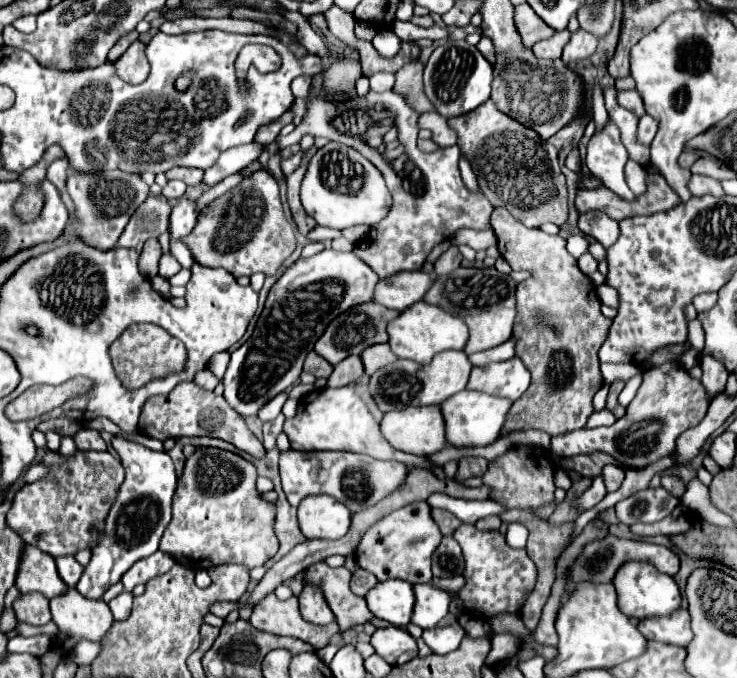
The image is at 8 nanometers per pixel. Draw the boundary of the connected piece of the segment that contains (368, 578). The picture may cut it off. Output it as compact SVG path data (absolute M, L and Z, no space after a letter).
M358 568L354 574L352 574L352 582L350 582L350 588L356 592L356 594L360 594L360 596L364 596L374 584L376 584L378 580L376 580L376 576L372 576L372 574L368 574L366 570L362 570L362 568Z

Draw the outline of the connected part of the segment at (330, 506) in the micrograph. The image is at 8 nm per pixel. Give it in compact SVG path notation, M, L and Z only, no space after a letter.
M328 494L306 496L298 506L298 524L306 538L338 540L350 528L350 510Z

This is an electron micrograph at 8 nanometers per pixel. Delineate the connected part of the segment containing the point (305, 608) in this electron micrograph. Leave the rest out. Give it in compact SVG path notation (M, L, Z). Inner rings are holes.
M304 586L298 600L300 600L300 612L302 612L304 620L308 620L312 624L330 624L330 622L334 622L332 610L328 608L324 596L320 594L320 588Z

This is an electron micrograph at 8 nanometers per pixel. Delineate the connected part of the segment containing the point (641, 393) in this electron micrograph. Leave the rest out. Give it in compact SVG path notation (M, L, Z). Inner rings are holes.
M668 362L662 366L652 366L644 372L644 382L636 394L636 398L626 408L626 416L616 420L608 428L592 428L592 430L574 430L552 438L550 450L558 456L576 456L590 454L596 450L608 452L616 460L628 466L648 466L676 448L676 438L696 426L708 412L708 398L702 384L688 376L688 372L680 366L680 362Z

